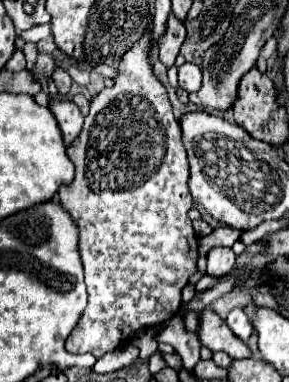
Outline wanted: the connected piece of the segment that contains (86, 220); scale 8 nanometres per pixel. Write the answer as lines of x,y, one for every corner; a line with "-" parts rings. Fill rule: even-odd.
149,30
121,58
115,86
101,90
85,116
85,126
77,140
67,146
67,156
75,164
75,178
59,190
59,202
75,218
81,238
81,258
89,304
81,314
73,334
65,340
71,354
91,352
101,358
121,348
141,328
159,326
175,316
181,306
181,290
197,270
199,240
187,212
193,208
189,194
189,160
181,142
181,128
171,112
165,86
153,74
149,58

